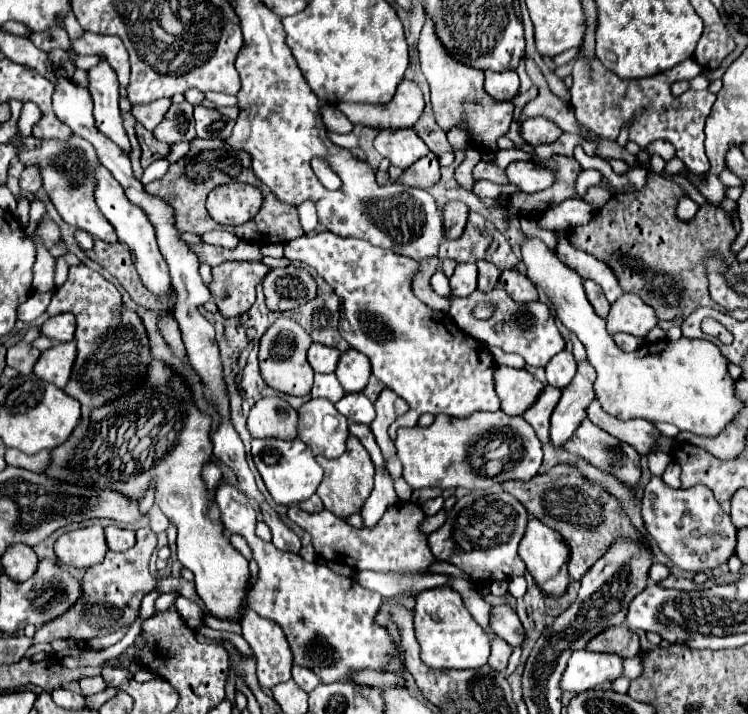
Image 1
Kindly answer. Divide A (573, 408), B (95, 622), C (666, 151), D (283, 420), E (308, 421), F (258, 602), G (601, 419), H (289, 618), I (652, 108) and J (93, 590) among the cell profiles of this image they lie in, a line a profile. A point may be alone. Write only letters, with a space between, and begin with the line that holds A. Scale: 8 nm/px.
A
B J
C
D
E
F H
G
I

